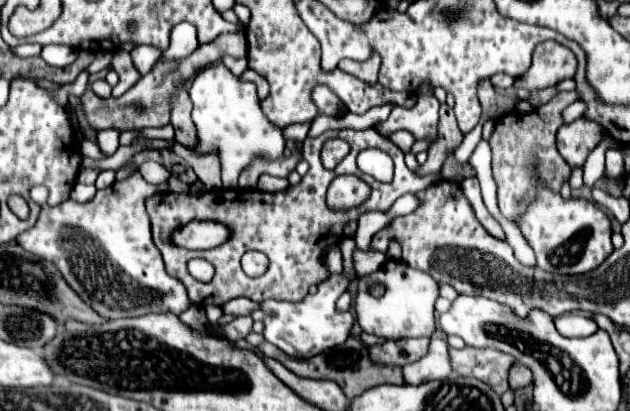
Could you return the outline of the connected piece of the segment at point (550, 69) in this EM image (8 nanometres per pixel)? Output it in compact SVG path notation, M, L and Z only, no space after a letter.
M544 41L534 49L530 69L514 81L516 87L530 91L546 89L562 79L570 79L576 73L576 57L570 49L556 41Z

